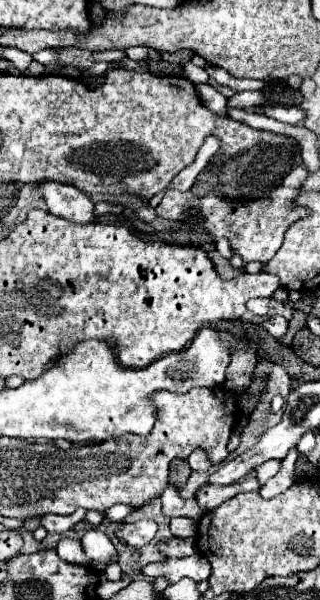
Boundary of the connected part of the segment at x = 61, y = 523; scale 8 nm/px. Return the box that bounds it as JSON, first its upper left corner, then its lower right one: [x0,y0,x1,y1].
[40,508,86,534]

